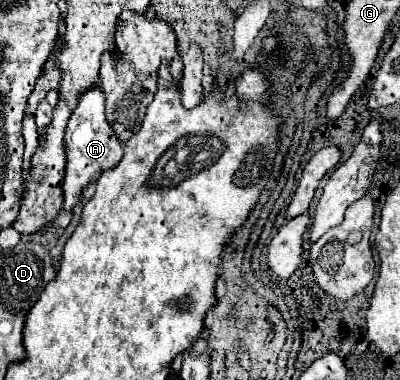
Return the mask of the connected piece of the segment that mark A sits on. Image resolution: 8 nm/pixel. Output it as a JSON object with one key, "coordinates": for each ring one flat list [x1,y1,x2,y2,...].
{"coordinates":[[100,85,90,87,90,91,84,91,80,97,78,107,70,115,68,127,66,127,66,177,64,177,64,209,72,211,76,203,80,201,82,189,94,181,94,177,106,169,112,169,120,163,124,151,122,151,122,141,114,135,114,129,106,123,104,115,104,95]]}

